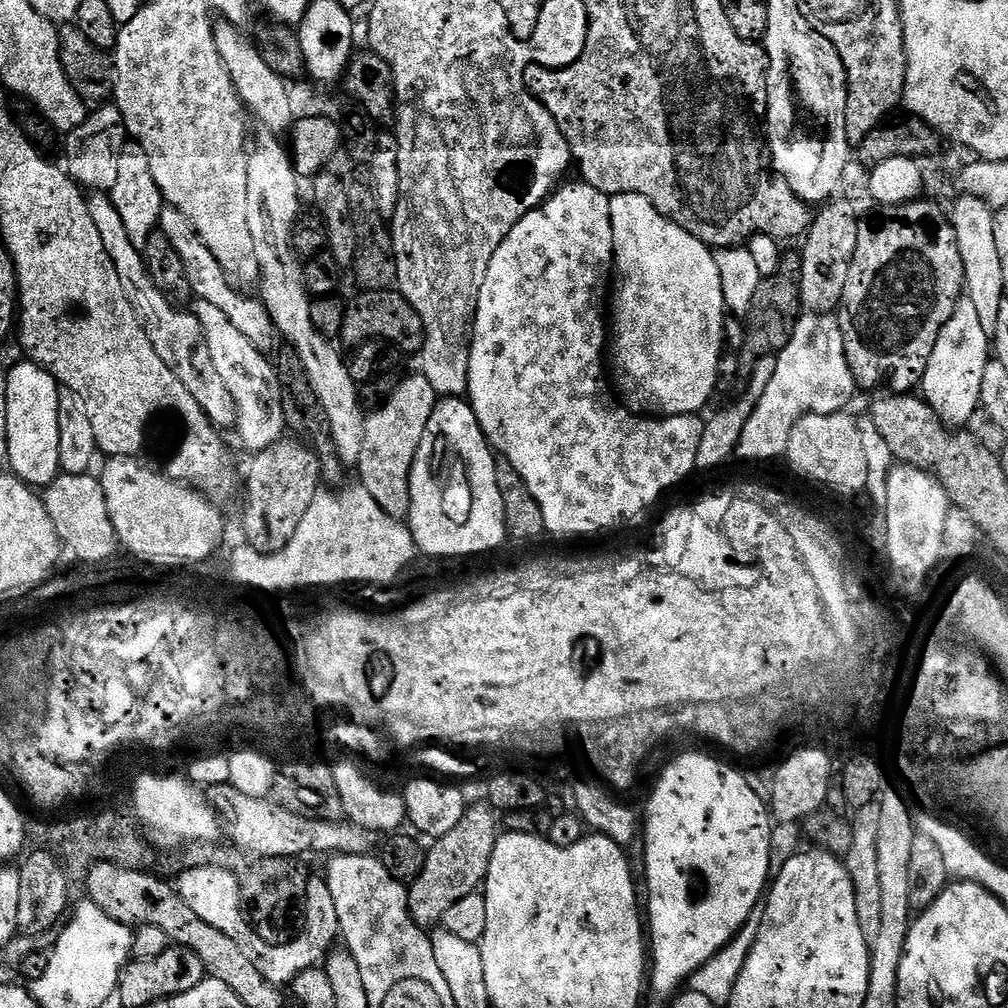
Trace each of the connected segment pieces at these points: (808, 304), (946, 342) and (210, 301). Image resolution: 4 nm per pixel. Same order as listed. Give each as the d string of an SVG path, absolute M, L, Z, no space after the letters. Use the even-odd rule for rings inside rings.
M848 200L825 203L819 213L815 213L811 228L803 237L804 253L800 256L801 305L812 314L828 314L839 305L844 293L846 274L850 270L852 255L858 238L858 215Z
M961 299L957 304L954 314L942 326L938 338L934 342L934 350L928 359L923 379L918 384L922 399L936 411L936 417L945 425L964 426L968 419L981 407L980 390L984 381L984 373L990 368L990 336L985 332L978 310L970 299Z
M165 203L160 210L159 231L174 246L174 250L180 255L183 263L186 265L187 275L190 277L191 291L196 291L201 296L200 300L205 305L212 305L222 310L230 322L234 324L257 346L263 345L263 340L268 340L274 336L274 327L270 314L267 312L265 305L259 299L251 300L248 296L243 296L240 292L235 292L228 285L229 273L214 258L214 254L203 244L200 236L195 229L189 224L188 220L174 206Z

